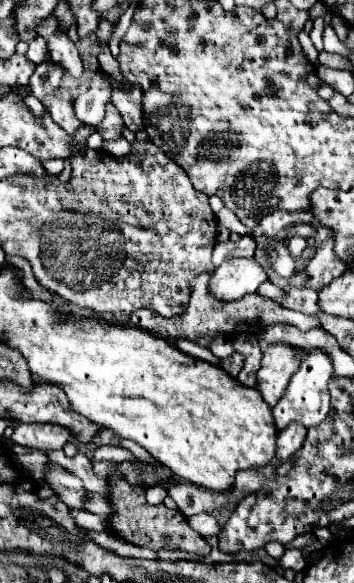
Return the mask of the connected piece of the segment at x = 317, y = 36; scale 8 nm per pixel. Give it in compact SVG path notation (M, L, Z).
M318 17L314 21L313 29L309 33L309 36L318 51L323 50L323 30L324 30L324 19L322 17Z

